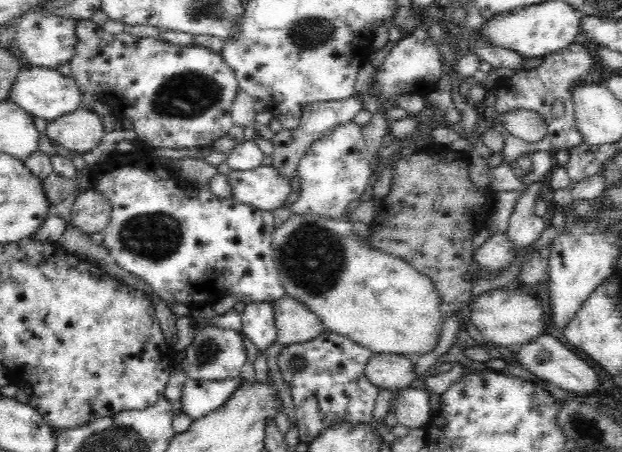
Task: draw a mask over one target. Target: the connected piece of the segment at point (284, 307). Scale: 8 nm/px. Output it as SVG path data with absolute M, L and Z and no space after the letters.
M280 298L272 303L276 340L287 347L308 342L325 330L322 321L294 298Z

